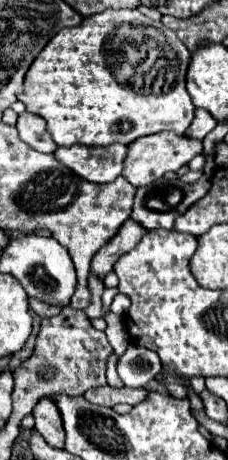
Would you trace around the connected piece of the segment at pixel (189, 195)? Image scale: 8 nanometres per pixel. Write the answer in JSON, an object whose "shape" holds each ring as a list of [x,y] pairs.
{"shape":[[[202,174],[198,178],[198,182],[194,182],[194,184],[182,182],[180,178],[176,178],[176,180],[158,178],[156,182],[152,182],[152,186],[142,186],[136,190],[136,202],[134,202],[132,218],[138,220],[146,230],[152,230],[152,228],[172,230],[176,218],[182,216],[196,200],[200,200],[204,194],[208,194],[208,190],[210,190],[210,178],[206,174]]]}

